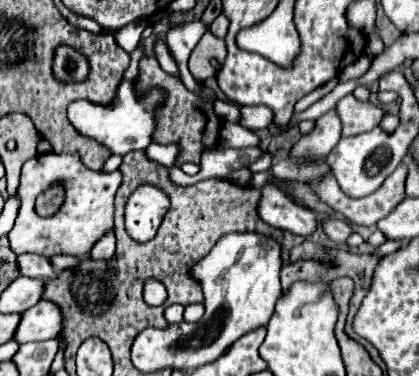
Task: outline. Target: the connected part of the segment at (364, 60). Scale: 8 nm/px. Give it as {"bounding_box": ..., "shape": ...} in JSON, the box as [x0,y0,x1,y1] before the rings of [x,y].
{"bounding_box":[342,53,372,81],"shape":[[[364,53],[356,63],[350,63],[344,71],[342,71],[342,81],[348,81],[348,79],[358,79],[358,77],[362,77],[368,69],[370,69],[370,65],[372,65],[372,57],[368,55],[368,53]]]}

